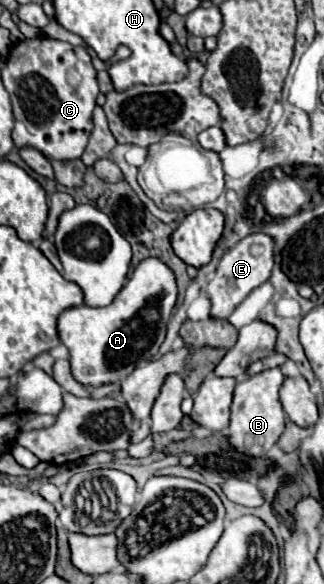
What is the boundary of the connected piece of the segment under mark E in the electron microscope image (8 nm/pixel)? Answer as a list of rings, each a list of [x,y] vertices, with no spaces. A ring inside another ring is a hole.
[[[251,234],[231,246],[215,272],[215,278],[207,284],[211,298],[211,318],[227,318],[257,286],[269,280],[273,268],[273,240],[265,234]]]

